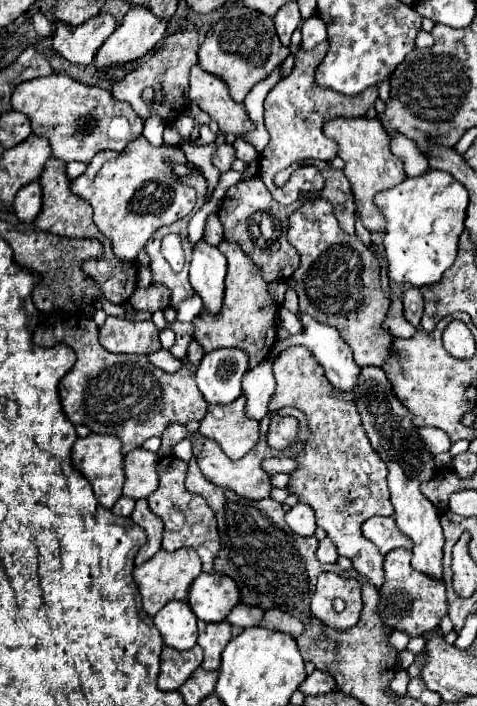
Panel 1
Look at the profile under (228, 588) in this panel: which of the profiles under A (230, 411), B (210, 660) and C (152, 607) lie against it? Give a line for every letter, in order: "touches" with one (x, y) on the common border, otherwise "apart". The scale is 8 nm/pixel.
A: apart
B: touches (211, 621)
C: touches (192, 583)

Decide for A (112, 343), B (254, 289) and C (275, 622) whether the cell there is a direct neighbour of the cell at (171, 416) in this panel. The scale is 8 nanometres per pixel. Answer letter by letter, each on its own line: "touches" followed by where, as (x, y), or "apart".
A: touches (113, 352)
B: apart
C: apart

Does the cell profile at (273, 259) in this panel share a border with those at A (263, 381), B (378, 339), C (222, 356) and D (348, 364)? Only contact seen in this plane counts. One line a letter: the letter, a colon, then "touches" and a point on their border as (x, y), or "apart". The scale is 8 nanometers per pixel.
A: apart
B: touches (292, 245)
C: apart
D: apart

